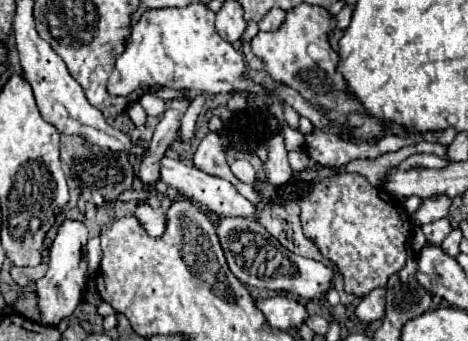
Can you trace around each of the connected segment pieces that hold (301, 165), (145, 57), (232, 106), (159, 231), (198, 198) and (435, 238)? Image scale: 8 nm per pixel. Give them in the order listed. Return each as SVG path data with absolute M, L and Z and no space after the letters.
M289 153L287 157L289 157L289 163L291 163L293 171L301 171L301 169L307 169L307 167L311 167L311 169L319 167L307 153Z
M189 5L183 9L153 9L143 13L131 29L125 51L117 57L109 75L107 91L113 97L129 97L135 91L153 93L155 87L203 91L203 93L267 93L265 87L245 79L245 61L229 41L223 41L215 27L215 13L207 5Z
M239 92L232 93L233 97L230 97L227 107L232 112L245 111L247 108L247 99L242 97Z
M143 203L135 209L135 217L145 227L145 233L151 239L163 237L165 227L167 227L167 209L163 205L161 207L151 207L151 205Z
M161 157L159 161L159 171L161 171L161 181L165 185L169 185L173 191L177 191L179 195L187 197L187 199L193 199L195 203L199 203L201 207L205 207L207 211L219 215L219 217L229 217L229 215L239 215L239 217L255 217L255 205L251 201L247 201L243 195L237 193L237 189L225 181L225 179L219 179L219 177L211 177L195 167L189 167L189 165L183 165L181 161L177 159L171 159L171 157Z
M449 219L433 221L429 225L423 225L423 233L425 233L427 241L431 241L431 245L441 245L443 239L451 233L451 223L449 223Z

